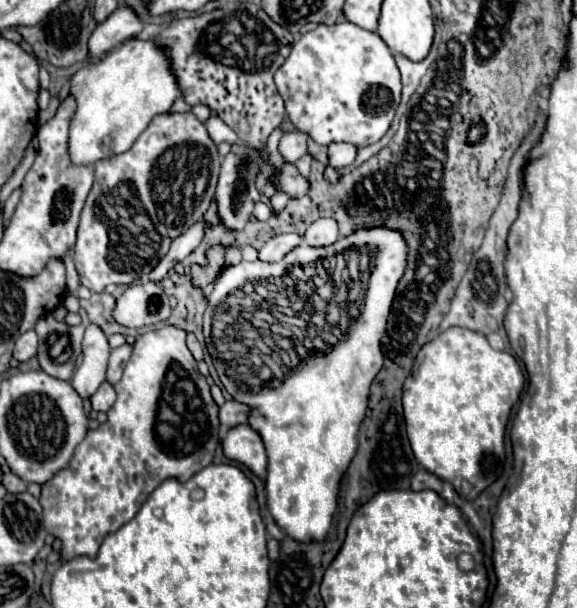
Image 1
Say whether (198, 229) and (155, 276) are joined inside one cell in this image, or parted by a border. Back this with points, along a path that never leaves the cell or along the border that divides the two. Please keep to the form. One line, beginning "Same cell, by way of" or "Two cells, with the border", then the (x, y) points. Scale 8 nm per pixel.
Same cell, by way of (174, 252)

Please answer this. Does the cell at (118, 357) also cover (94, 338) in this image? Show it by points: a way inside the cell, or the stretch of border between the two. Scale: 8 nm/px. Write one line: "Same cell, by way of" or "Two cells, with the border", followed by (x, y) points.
Two cells, with the border (106, 381), (106, 371), (110, 356), (110, 349)

